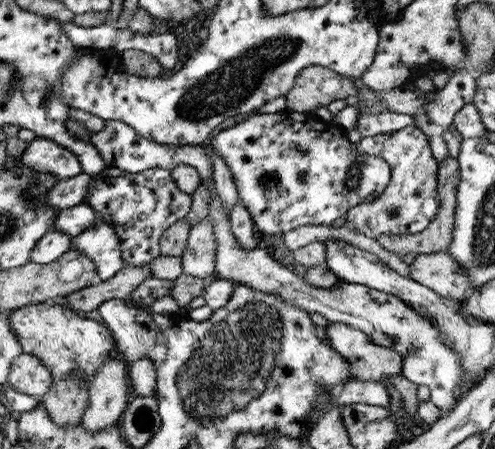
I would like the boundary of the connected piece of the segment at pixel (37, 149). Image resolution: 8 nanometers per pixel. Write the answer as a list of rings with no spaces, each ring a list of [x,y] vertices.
[[[38,136],[29,142],[24,154],[17,161],[30,171],[50,173],[58,180],[82,173],[82,165],[72,151]]]

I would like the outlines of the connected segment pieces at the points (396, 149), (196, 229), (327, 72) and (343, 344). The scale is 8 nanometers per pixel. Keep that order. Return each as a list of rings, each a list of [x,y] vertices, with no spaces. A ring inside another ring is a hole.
[[[408,125],[396,132],[362,138],[354,143],[356,151],[378,155],[391,168],[390,183],[372,202],[352,207],[345,215],[347,226],[360,234],[377,239],[382,233],[416,234],[426,229],[438,213],[438,164],[430,148],[430,137],[416,126]]]
[[[207,217],[190,229],[182,257],[182,270],[198,278],[208,278],[216,266],[216,238]]]
[[[308,66],[295,77],[294,85],[284,96],[287,108],[298,112],[316,112],[318,107],[348,96],[356,96],[359,90],[343,75],[325,66]]]
[[[329,322],[325,330],[328,338],[330,338],[332,348],[338,354],[342,354],[342,358],[350,366],[350,375],[348,375],[347,381],[366,382],[366,380],[372,380],[372,382],[378,383],[380,380],[396,378],[403,372],[402,355],[398,354],[392,347],[380,346],[378,343],[374,343],[370,335],[364,334],[356,327],[341,322]]]

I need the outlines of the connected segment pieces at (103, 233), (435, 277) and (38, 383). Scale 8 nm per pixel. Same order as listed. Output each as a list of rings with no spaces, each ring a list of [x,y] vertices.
[[[99,220],[92,229],[72,236],[70,249],[78,249],[95,264],[99,280],[110,280],[126,266],[120,252],[120,241],[110,224]]]
[[[447,251],[416,255],[409,268],[412,280],[427,286],[442,297],[462,299],[465,290],[472,288],[466,272]]]
[[[22,353],[12,360],[6,383],[22,394],[41,398],[53,381],[50,370],[39,358]]]

